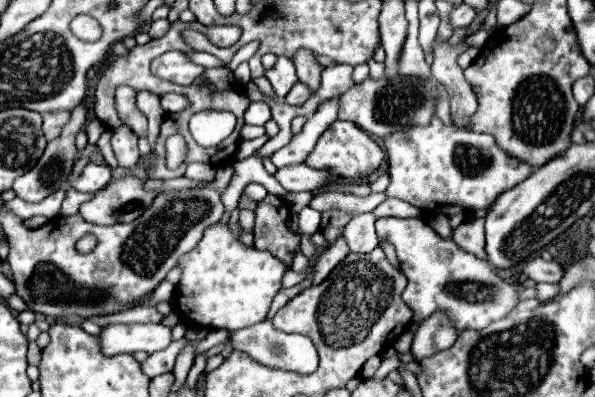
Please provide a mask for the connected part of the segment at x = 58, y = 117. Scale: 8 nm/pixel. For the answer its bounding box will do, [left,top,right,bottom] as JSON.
[44,111,68,141]

